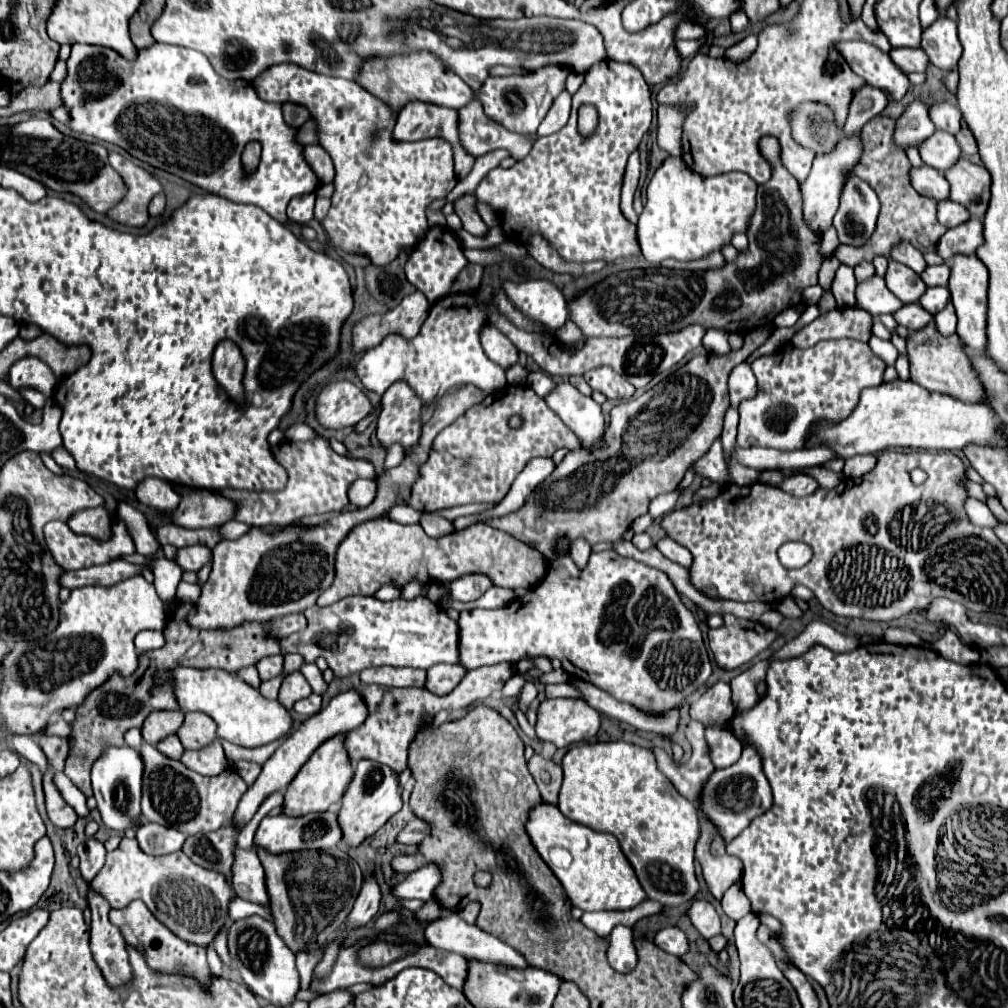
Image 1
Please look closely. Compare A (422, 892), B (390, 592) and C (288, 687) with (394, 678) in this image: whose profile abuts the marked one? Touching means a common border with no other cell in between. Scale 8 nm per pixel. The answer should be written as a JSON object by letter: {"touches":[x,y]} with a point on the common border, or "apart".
{"A":"apart","B":"apart","C":"apart"}

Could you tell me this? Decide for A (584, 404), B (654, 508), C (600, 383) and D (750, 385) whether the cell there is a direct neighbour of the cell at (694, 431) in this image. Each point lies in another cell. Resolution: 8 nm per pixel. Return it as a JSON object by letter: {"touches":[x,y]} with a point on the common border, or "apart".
{"A":{"touches":[596,446]},"B":{"touches":[657,496]},"C":{"touches":[628,399]},"D":{"touches":[727,381]}}

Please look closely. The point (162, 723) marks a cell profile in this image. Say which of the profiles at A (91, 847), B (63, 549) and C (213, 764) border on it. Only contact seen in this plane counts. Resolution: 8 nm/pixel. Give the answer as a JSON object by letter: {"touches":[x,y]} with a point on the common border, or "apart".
{"A":"apart","B":"apart","C":"apart"}

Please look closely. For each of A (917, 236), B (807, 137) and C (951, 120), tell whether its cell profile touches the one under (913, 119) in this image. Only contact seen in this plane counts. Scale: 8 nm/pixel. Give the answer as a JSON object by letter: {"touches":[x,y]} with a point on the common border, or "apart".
{"A":{"touches":[893,142]},"B":"apart","C":{"touches":[931,118]}}

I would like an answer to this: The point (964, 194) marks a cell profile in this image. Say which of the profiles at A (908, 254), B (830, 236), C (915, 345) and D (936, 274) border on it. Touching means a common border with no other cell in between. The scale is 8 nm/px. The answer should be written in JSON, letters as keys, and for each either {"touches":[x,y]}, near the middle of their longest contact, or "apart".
{"A":"apart","B":"apart","C":"apart","D":"apart"}

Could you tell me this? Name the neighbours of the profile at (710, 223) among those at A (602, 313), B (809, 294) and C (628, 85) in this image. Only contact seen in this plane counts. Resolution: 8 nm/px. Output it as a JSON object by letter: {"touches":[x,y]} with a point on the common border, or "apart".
{"A":{"touches":[754,209]},"B":"apart","C":{"touches":[638,240]}}

